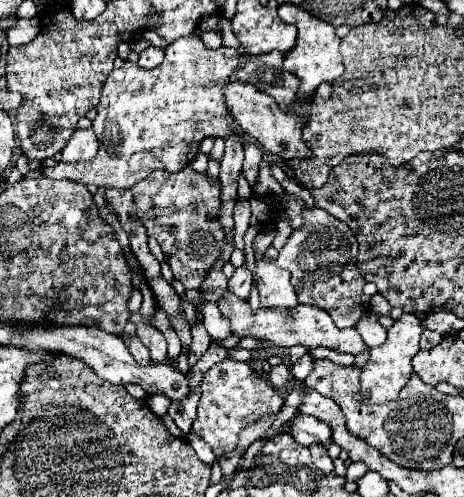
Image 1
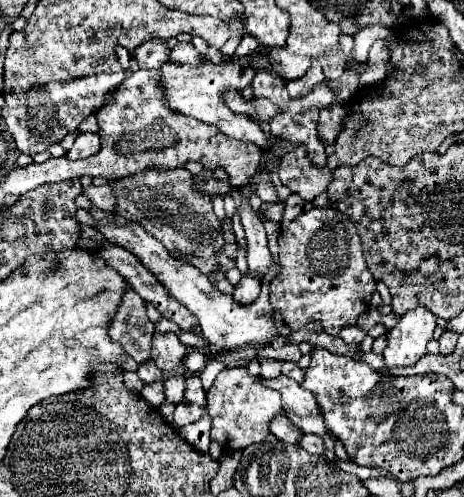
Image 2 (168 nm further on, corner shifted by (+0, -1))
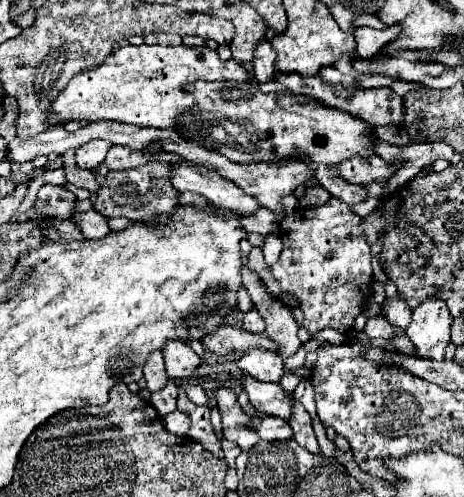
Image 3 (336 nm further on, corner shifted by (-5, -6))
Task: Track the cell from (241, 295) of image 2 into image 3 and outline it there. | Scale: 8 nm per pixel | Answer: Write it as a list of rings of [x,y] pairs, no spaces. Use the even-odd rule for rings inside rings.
[[[255,306],[243,314],[243,328],[249,332],[265,332],[265,320]]]

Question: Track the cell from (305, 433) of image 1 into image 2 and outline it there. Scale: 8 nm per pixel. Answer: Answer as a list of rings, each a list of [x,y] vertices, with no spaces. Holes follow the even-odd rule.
[[[278,415],[270,421],[270,433],[286,443],[298,443],[302,437],[302,431],[286,415]]]

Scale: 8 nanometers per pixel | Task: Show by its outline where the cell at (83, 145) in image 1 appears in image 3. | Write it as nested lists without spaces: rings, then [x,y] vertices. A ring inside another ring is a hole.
[[[103,140],[87,142],[81,148],[77,148],[75,162],[77,162],[79,168],[93,170],[93,168],[97,168],[103,162],[103,158],[105,158],[105,154],[107,154],[109,148],[111,148],[111,144],[109,142],[103,142]]]

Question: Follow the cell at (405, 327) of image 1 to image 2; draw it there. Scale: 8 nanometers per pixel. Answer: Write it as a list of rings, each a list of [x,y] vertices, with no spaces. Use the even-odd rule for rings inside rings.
[[[424,305],[400,317],[398,325],[388,331],[388,347],[384,349],[386,367],[416,365],[426,355],[426,345],[436,329],[436,315]]]

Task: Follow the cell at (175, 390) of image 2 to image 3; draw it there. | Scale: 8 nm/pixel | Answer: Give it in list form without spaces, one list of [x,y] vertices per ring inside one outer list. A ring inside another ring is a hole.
[[[187,386],[185,394],[187,394],[187,398],[189,398],[193,404],[197,404],[197,406],[207,406],[207,404],[209,404],[207,394],[203,392],[201,386]]]

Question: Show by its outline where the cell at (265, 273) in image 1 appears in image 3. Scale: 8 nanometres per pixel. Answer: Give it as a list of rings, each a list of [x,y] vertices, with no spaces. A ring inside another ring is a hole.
[[[191,162],[173,166],[173,186],[179,192],[189,190],[189,192],[201,194],[213,206],[227,208],[243,216],[253,216],[261,208],[259,202],[255,202],[255,198],[245,194],[237,184],[207,170],[205,166],[197,166]]]

